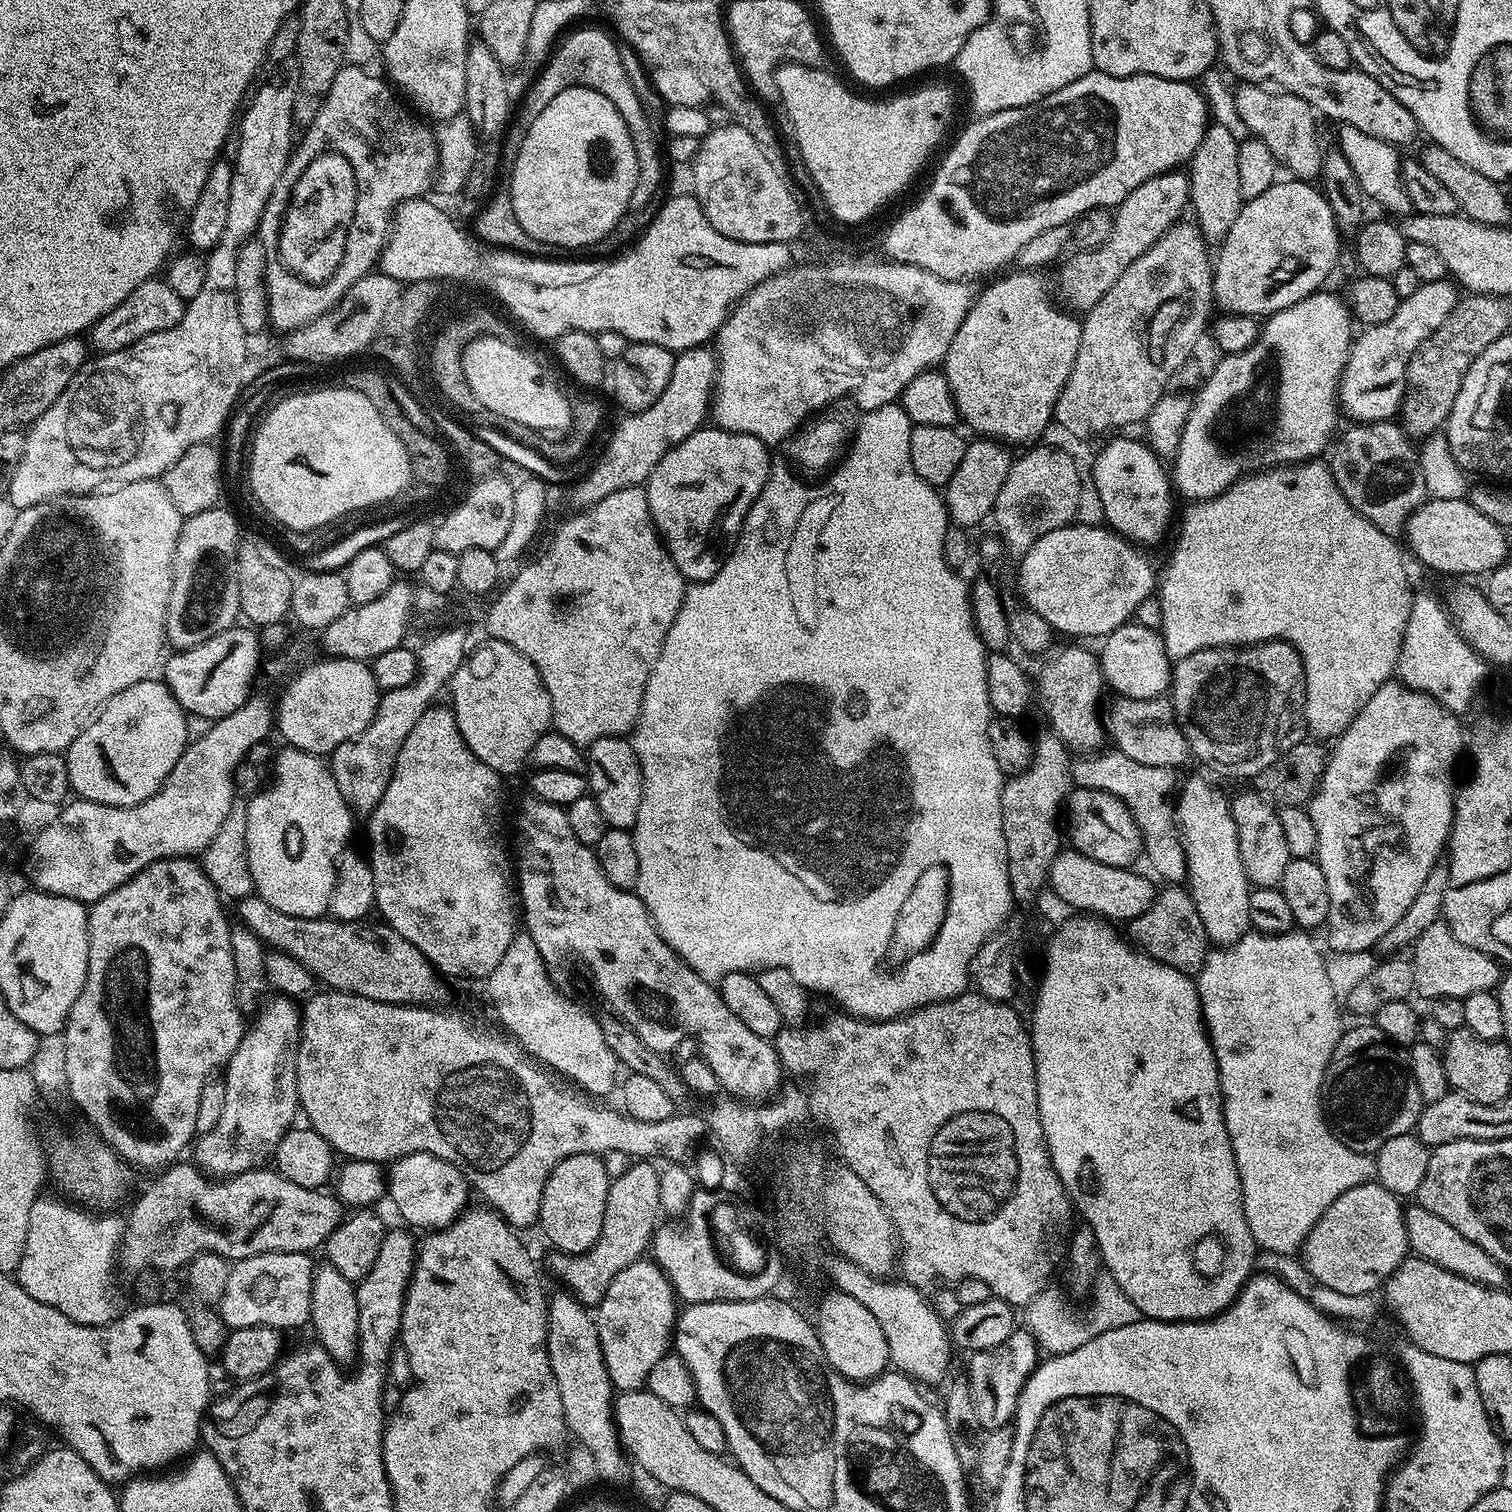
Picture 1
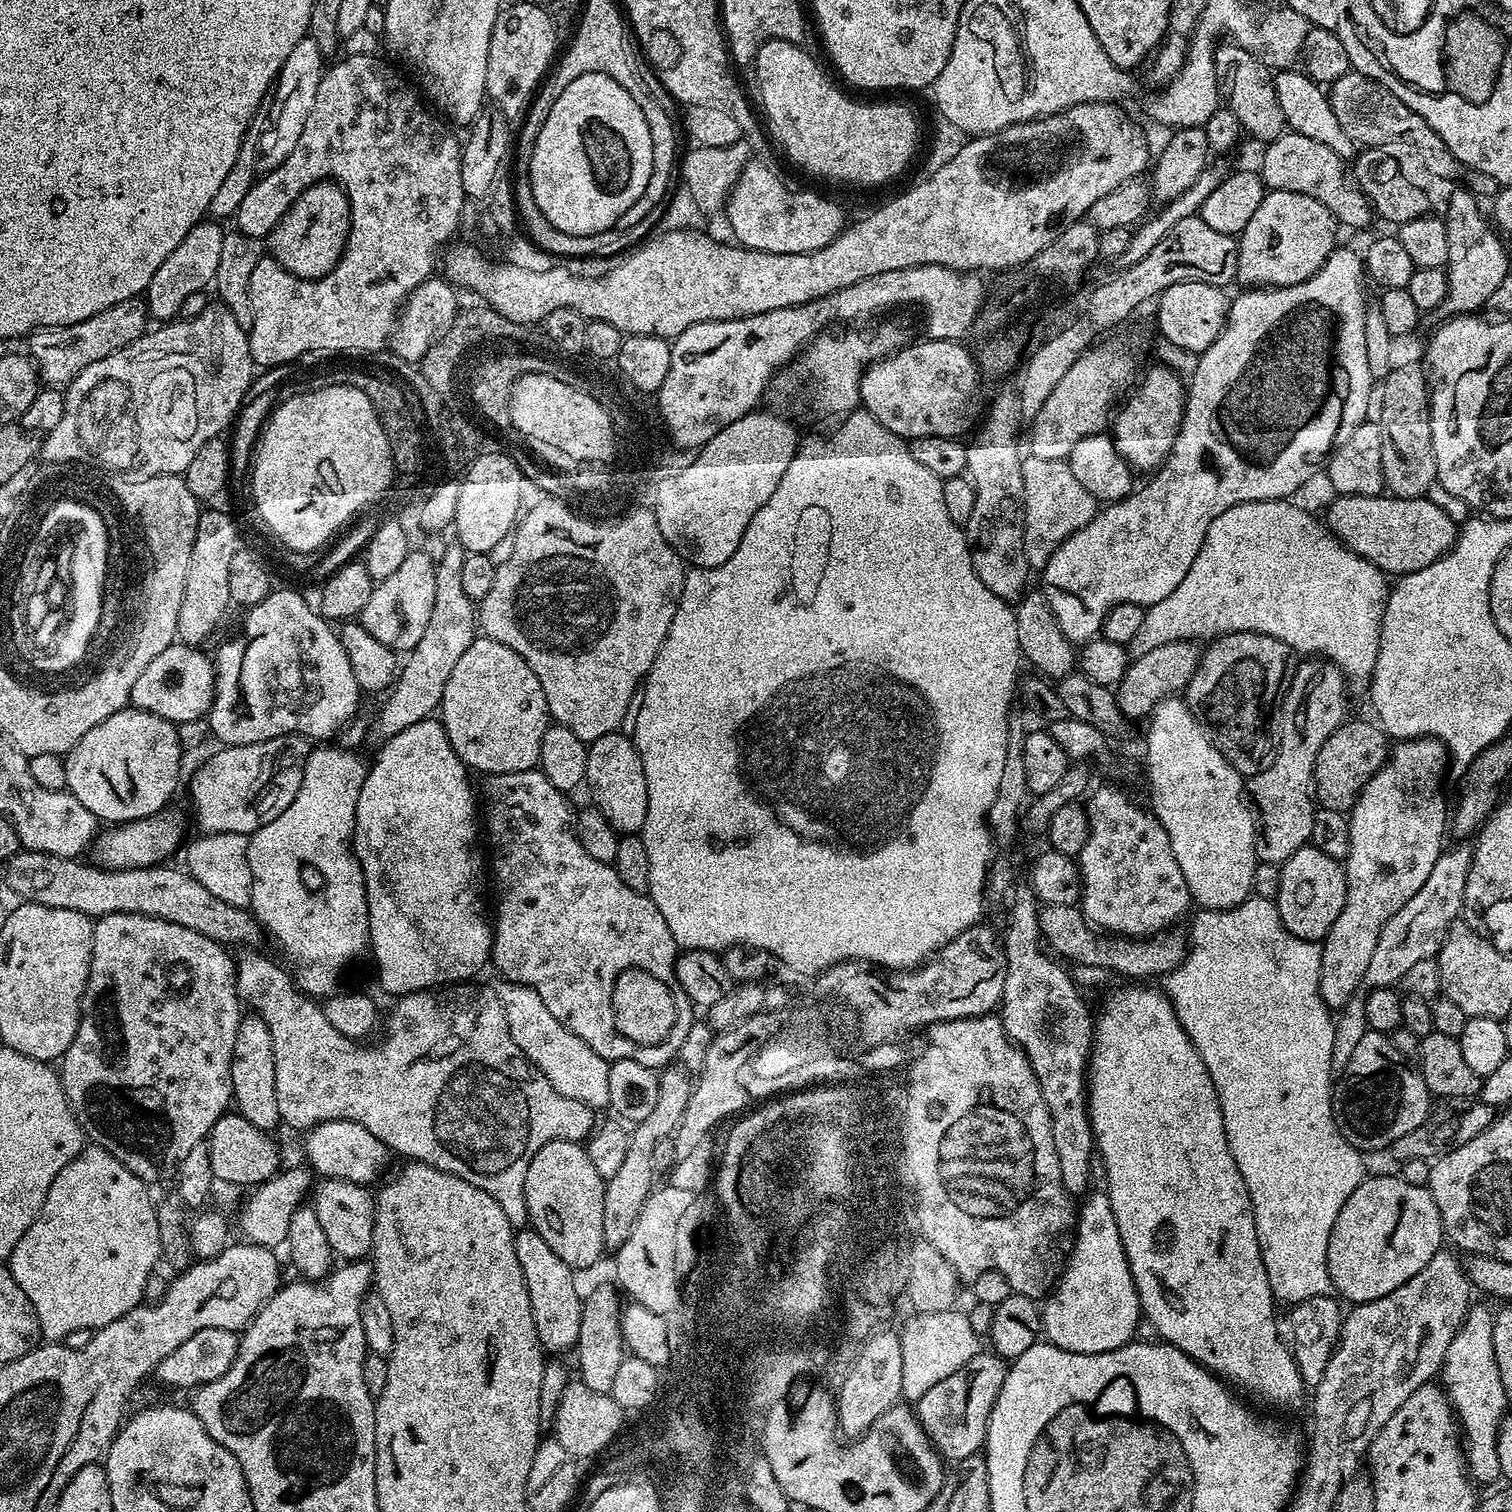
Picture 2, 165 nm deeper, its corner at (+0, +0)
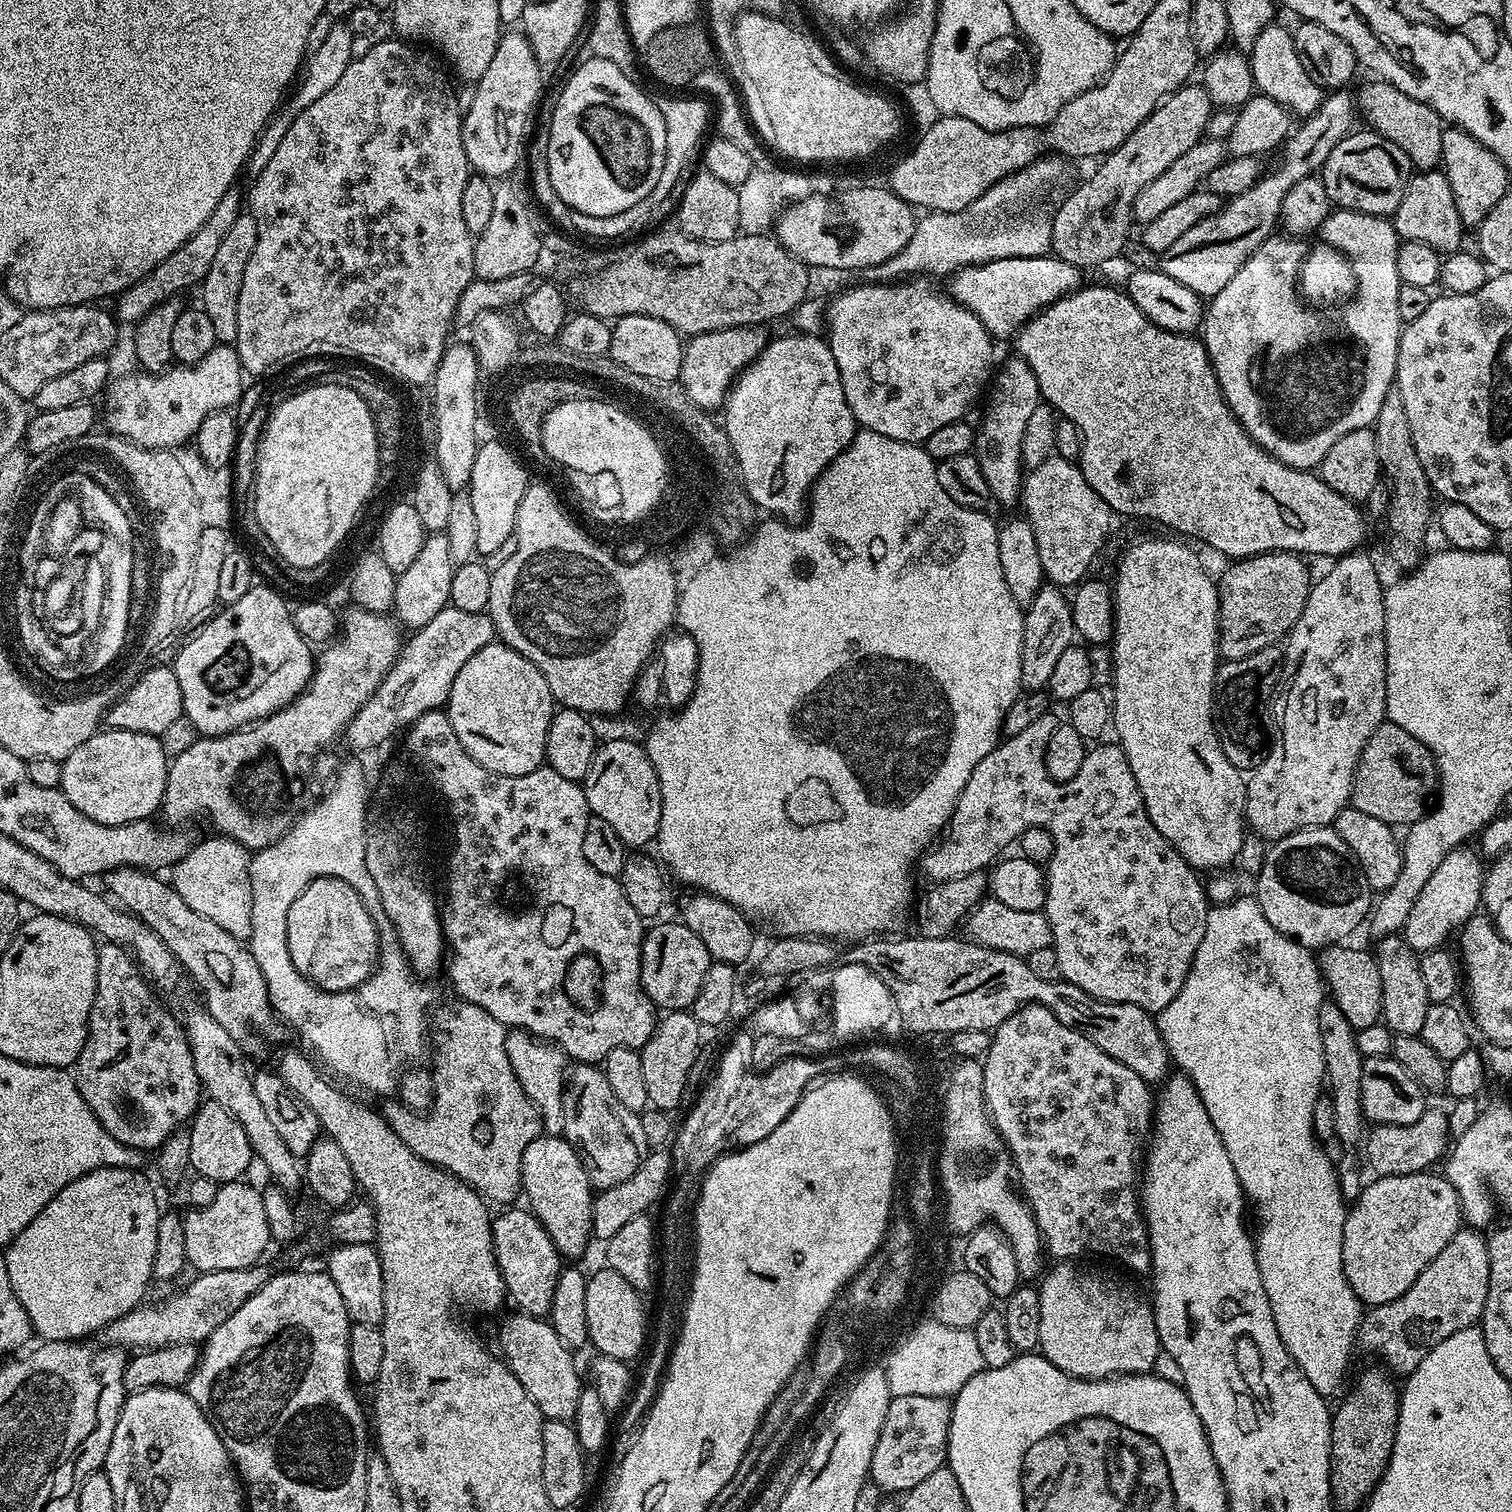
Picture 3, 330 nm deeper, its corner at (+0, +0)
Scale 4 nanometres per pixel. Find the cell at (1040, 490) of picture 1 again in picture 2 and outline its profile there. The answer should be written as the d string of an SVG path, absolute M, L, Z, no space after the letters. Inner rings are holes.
M1031 454L1025 455L1023 457L1022 486L1024 487L1025 554L1032 570L1042 570L1048 565L1048 559L1054 554L1054 550L1058 550L1058 546L1062 542L1066 542L1066 538L1070 538L1070 534L1082 530L1082 526L1086 526L1096 517L1098 500L1090 490L1086 490L1086 486L1082 486L1082 482L1078 482L1078 478L1074 478L1067 460L1051 460L1050 458L1038 458Z

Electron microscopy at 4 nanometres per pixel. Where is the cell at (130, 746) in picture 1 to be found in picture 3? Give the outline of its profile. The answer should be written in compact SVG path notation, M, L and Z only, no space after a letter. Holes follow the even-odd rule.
M117 728L100 730L64 759L60 788L74 807L82 810L82 814L94 818L94 822L99 824L129 824L135 820L147 820L153 815L151 812L155 808L157 811L161 807L169 763L170 757L162 750L158 736Z

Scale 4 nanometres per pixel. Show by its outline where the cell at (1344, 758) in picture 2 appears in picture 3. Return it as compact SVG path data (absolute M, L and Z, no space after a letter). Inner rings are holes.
M1385 722L1373 732L1362 750L1350 804L1351 807L1362 810L1362 814L1378 818L1378 822L1393 826L1411 826L1426 814L1429 807L1428 795L1431 792L1433 795L1437 788L1438 773L1432 751L1422 746L1418 738L1406 734L1402 726Z

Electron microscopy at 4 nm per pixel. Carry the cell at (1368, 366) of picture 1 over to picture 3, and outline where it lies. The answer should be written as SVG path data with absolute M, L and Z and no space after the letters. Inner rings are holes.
M1445 127L1442 146L1442 171L1450 182L1450 190L1454 193L1454 206L1458 206L1460 221L1466 226L1479 226L1490 214L1490 210L1498 206L1498 202L1510 191L1510 174L1494 153L1486 150L1482 142L1478 142L1460 128Z

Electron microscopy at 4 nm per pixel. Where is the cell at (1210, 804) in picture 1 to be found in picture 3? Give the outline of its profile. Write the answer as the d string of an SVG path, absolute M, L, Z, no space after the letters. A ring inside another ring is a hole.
M1152 536L1149 540L1140 540L1137 544L1132 544L1124 552L1124 557L1120 560L1120 565L1116 568L1116 580L1114 579L1114 591L1116 593L1116 629L1112 632L1112 638L1110 641L1110 649L1112 648L1112 664L1116 669L1112 672L1112 692L1110 691L1112 705L1112 724L1114 725L1114 732L1116 728L1115 739L1118 741L1118 745L1125 752L1126 761L1130 764L1130 769L1134 772L1134 779L1138 784L1138 790L1141 791L1141 796L1145 802L1145 810L1148 811L1150 821L1158 828L1162 837L1169 840L1170 845L1174 850L1178 852L1185 859L1185 862L1189 864L1192 869L1199 870L1201 873L1212 872L1215 868L1224 868L1227 864L1235 865L1237 863L1240 851L1244 845L1244 837L1246 835L1246 817L1244 814L1244 798L1246 795L1246 780L1242 775L1241 769L1234 767L1230 762L1230 758L1224 753L1224 748L1220 744L1220 734L1218 731L1217 721L1214 719L1214 697L1216 694L1216 670L1221 663L1222 657L1220 655L1219 648L1219 636L1220 636L1220 622L1219 622L1219 590L1217 588L1217 581L1212 578L1211 574L1204 569L1204 564L1200 561L1200 556L1191 548L1188 543L1180 538L1172 538L1176 540L1163 540L1160 536Z

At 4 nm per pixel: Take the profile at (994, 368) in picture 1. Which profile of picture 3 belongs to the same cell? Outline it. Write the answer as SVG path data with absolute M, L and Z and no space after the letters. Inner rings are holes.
M1189 82L1166 97L1118 146L1099 161L1100 164L1064 201L1050 221L1052 252L1062 260L1081 262L1097 260L1104 264L1117 259L1121 248L1130 239L1133 204L1148 183L1154 182L1182 154L1200 142L1214 107L1204 87Z

